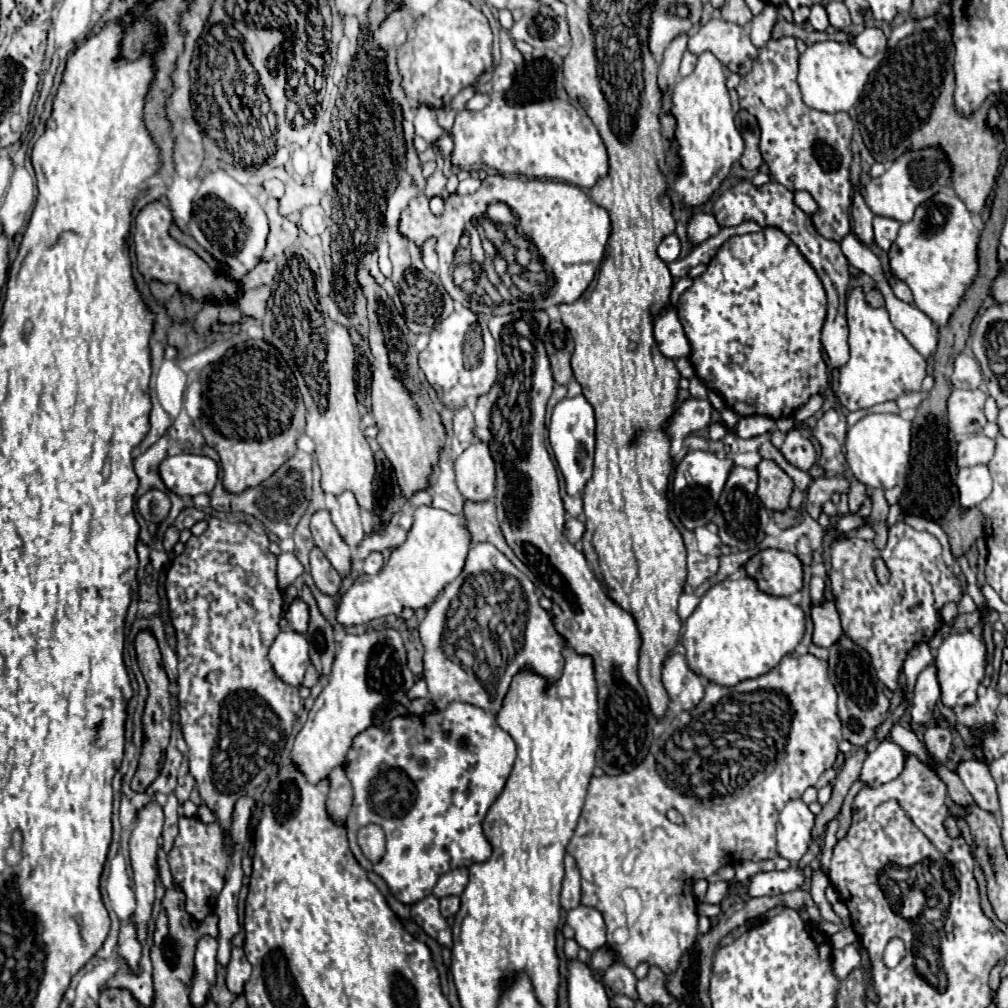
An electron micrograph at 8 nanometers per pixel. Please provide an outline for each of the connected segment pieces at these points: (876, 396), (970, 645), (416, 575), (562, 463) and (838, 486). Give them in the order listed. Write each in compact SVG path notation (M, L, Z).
M854 288L846 302L846 318L850 328L850 360L840 368L840 386L836 392L840 404L854 412L896 400L902 392L918 392L928 374L926 358L892 326L886 308L870 308L864 302L862 288Z
M952 632L950 636L944 638L944 642L938 648L936 654L936 668L938 668L938 680L940 680L940 690L942 690L942 702L950 708L956 706L968 706L976 702L976 690L980 682L984 680L984 670L986 670L986 644L982 636L968 632Z
M420 506L414 512L414 526L406 542L392 550L392 556L384 568L374 576L360 574L340 596L336 606L336 622L344 628L352 628L388 614L400 616L406 606L412 610L424 608L462 572L468 548L470 536L464 526L464 518L432 506Z
M582 394L574 396L574 398L564 398L554 406L552 418L550 418L550 428L548 428L548 432L550 432L548 438L550 438L550 446L556 456L556 462L566 478L566 490L570 496L580 496L584 490L584 484L592 476L594 442L596 442L594 430L596 430L594 410Z
M842 476L836 478L818 478L812 482L812 486L806 492L806 510L812 518L818 518L822 512L822 504L832 498L834 492L846 492L848 490L848 480Z

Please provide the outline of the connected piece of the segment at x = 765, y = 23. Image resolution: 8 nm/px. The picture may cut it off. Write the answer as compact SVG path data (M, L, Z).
M766 4L764 10L752 18L750 38L756 48L762 48L772 38L772 30L774 30L776 22L778 22L778 10L772 4Z

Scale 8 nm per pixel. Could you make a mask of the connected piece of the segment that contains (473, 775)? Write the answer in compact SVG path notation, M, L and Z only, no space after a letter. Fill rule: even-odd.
M452 702L448 704L448 708L444 712L436 710L436 712L430 712L430 714L422 714L422 716L398 716L382 726L372 726L372 728L366 728L364 732L360 732L360 736L356 736L348 756L346 756L346 764L344 764L344 770L346 770L346 776L350 778L352 782L352 788L354 788L354 804L348 812L348 818L346 818L346 828L348 828L348 840L350 840L350 848L352 848L352 854L356 856L358 864L364 868L364 870L372 870L376 874L380 874L386 884L390 886L392 894L396 896L396 900L400 900L402 904L416 904L418 900L426 898L432 894L438 878L454 868L460 868L460 866L470 866L472 862L484 862L488 860L488 856L492 854L492 844L488 842L488 838L484 836L484 818L490 810L490 806L496 802L496 798L500 796L500 792L504 790L504 784L512 772L512 766L516 762L516 746L514 746L514 740L496 724L496 716L484 712L482 708L476 708L472 704L464 704L464 702ZM368 824L378 824L382 826L382 830L386 832L386 856L378 862L378 864L372 864L368 858L364 858L364 854L360 852L358 844L356 844L356 834L360 828L368 826Z

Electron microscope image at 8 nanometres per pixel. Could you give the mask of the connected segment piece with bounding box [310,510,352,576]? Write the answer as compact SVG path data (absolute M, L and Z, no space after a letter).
M316 510L310 520L310 532L314 538L314 544L326 554L330 564L338 570L340 576L350 574L352 570L352 550L344 544L340 534L336 532L336 526L330 520L328 510Z

